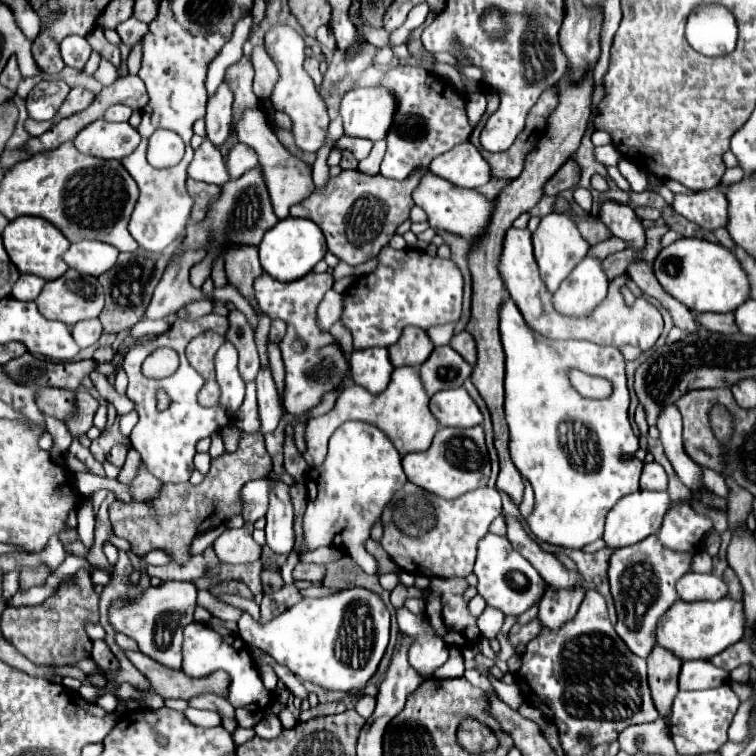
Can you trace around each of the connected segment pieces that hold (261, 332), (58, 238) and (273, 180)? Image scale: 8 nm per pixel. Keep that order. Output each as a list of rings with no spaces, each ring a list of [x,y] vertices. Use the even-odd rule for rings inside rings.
[[[262,315],[258,319],[258,327],[256,327],[256,345],[258,345],[258,353],[260,353],[262,367],[268,367],[268,351],[266,351],[268,331],[270,331],[270,319],[266,315]]]
[[[18,217],[10,221],[2,231],[2,239],[4,239],[4,249],[10,255],[10,261],[18,267],[20,273],[32,273],[46,281],[52,281],[68,271],[68,265],[64,263],[62,255],[68,251],[70,241],[62,235],[60,229],[56,229],[52,223],[48,223],[42,217]]]
[[[260,105],[258,107],[252,107],[252,109],[246,109],[242,113],[242,117],[236,121],[234,129],[236,129],[238,141],[244,143],[244,145],[248,145],[248,147],[252,147],[258,153],[258,167],[260,167],[262,177],[264,177],[264,183],[268,187],[274,213],[276,213],[278,219],[284,219],[288,215],[288,209],[292,205],[300,203],[302,199],[306,199],[314,191],[312,169],[282,147],[282,143],[274,135],[274,129],[272,129],[272,125],[268,121],[266,111]]]

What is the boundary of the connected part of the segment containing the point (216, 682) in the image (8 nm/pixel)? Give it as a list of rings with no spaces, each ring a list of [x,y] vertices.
[[[140,651],[124,653],[130,663],[150,681],[150,689],[162,699],[190,699],[192,695],[200,695],[204,691],[224,695],[224,687],[228,687],[228,675],[224,675],[222,671],[216,671],[216,675],[208,675],[208,679],[192,679],[182,671],[160,667],[154,659],[148,659]]]

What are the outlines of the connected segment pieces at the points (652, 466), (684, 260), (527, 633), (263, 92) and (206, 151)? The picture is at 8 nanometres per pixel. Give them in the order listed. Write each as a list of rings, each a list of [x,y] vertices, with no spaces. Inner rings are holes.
[[[644,463],[642,475],[640,475],[640,489],[654,489],[654,491],[664,491],[666,489],[666,471],[662,465],[654,463]]]
[[[684,237],[664,247],[654,259],[654,273],[664,289],[692,313],[730,313],[750,299],[750,281],[732,249],[698,237]]]
[[[536,619],[532,621],[532,623],[528,623],[528,625],[514,625],[512,629],[510,629],[510,643],[512,643],[512,647],[516,649],[518,645],[526,645],[528,641],[532,641],[538,633],[540,633],[542,629],[540,629],[540,623],[536,623]]]
[[[256,45],[252,49],[252,65],[254,65],[254,93],[258,99],[266,99],[272,93],[272,87],[278,79],[278,71],[274,61],[268,57],[266,49],[262,45]]]
[[[204,139],[204,143],[196,149],[194,159],[192,159],[192,169],[188,167],[188,175],[196,181],[214,183],[218,187],[226,185],[232,179],[226,169],[220,149],[212,147],[212,143],[208,143],[208,139]]]

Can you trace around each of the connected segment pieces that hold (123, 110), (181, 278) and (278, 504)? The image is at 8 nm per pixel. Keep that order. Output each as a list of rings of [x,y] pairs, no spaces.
[[[116,103],[112,107],[106,109],[104,113],[104,119],[106,121],[128,121],[132,115],[132,109],[128,105],[122,105],[122,103]]]
[[[188,255],[188,259],[180,259],[180,263],[172,261],[166,267],[160,283],[156,285],[152,301],[146,309],[146,319],[164,319],[176,313],[186,303],[194,299],[204,299],[202,289],[194,289],[188,279],[190,267],[198,261],[200,255]]]
[[[274,473],[268,475],[274,481],[270,509],[266,515],[266,545],[276,555],[288,555],[294,547],[294,529],[292,529],[292,503],[288,499],[288,485],[274,479]]]

